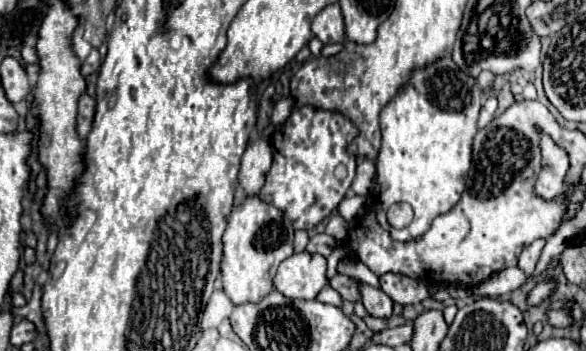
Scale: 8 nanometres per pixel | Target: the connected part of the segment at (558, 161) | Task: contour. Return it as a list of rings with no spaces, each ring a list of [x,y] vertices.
[[[542,135],[540,147],[556,147],[554,155],[544,151],[542,171],[540,171],[538,183],[536,183],[538,195],[542,195],[544,199],[554,199],[554,197],[558,197],[560,193],[564,193],[568,189],[566,183],[564,183],[564,175],[570,167],[570,161],[568,161],[566,151],[562,151],[558,145],[554,145],[552,139],[546,139],[546,135]]]

